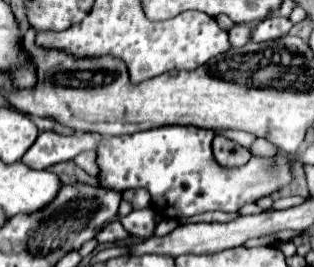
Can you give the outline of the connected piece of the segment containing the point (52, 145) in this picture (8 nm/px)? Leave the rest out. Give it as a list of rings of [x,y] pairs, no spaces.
[[[44,131],[38,135],[36,143],[26,151],[22,163],[30,169],[46,169],[60,161],[70,161],[82,151],[94,151],[98,147],[98,135],[72,133],[58,135],[54,131]]]

